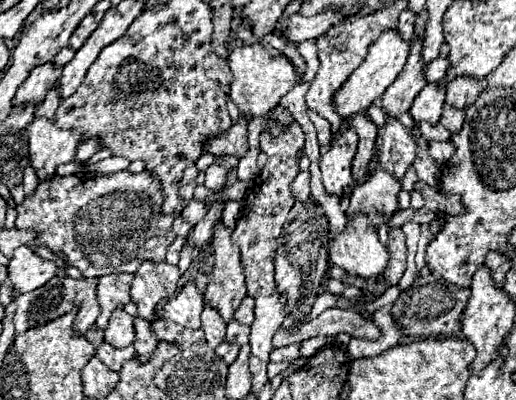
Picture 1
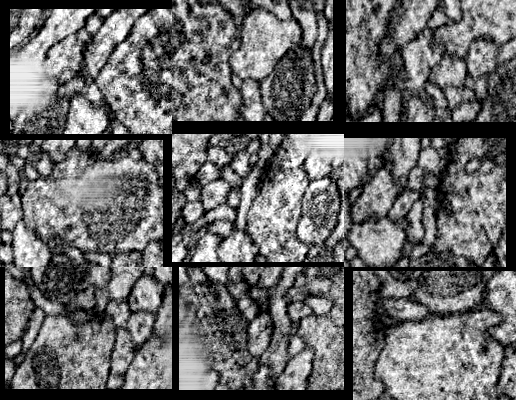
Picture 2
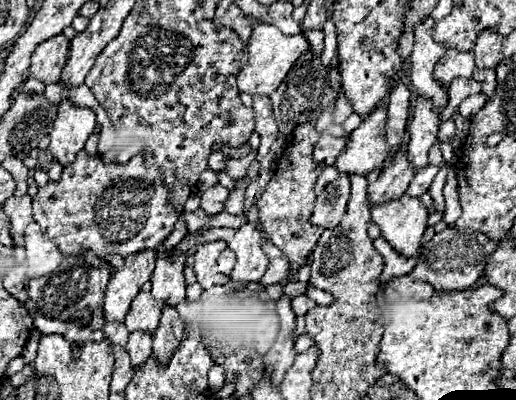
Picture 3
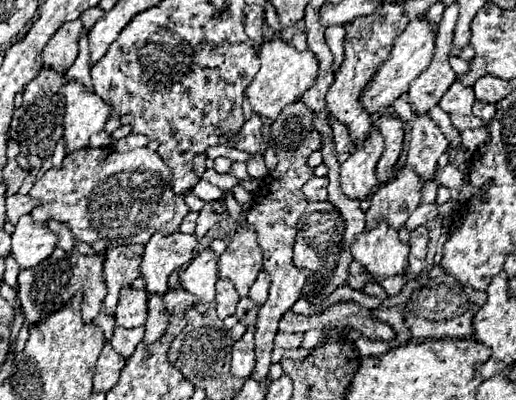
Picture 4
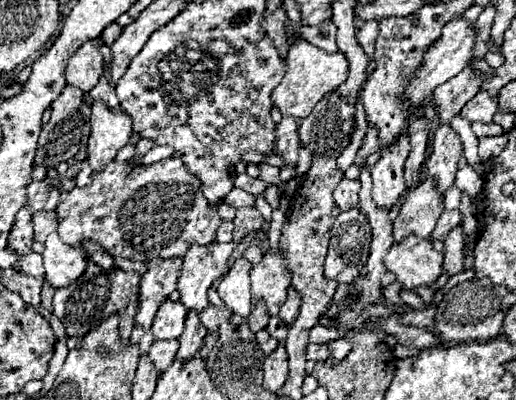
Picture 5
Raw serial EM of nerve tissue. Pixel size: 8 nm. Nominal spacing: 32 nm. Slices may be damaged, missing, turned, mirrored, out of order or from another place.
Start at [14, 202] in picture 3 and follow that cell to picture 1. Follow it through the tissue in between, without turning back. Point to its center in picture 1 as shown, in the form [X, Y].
[8, 239]

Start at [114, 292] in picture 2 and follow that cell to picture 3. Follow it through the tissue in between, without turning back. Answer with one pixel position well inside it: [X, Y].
[125, 286]

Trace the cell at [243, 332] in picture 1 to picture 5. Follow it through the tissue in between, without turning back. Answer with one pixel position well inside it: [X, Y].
[278, 330]

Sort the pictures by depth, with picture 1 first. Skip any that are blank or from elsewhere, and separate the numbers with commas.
1, 4, 5, 2, 3

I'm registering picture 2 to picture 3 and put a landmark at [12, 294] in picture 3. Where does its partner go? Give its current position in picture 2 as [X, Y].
[14, 275]

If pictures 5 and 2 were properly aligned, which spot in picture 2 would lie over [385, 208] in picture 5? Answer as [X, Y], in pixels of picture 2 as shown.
[347, 187]

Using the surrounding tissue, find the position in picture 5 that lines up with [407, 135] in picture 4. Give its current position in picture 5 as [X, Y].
[431, 137]

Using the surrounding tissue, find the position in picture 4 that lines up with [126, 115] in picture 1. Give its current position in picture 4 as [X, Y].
[152, 90]

